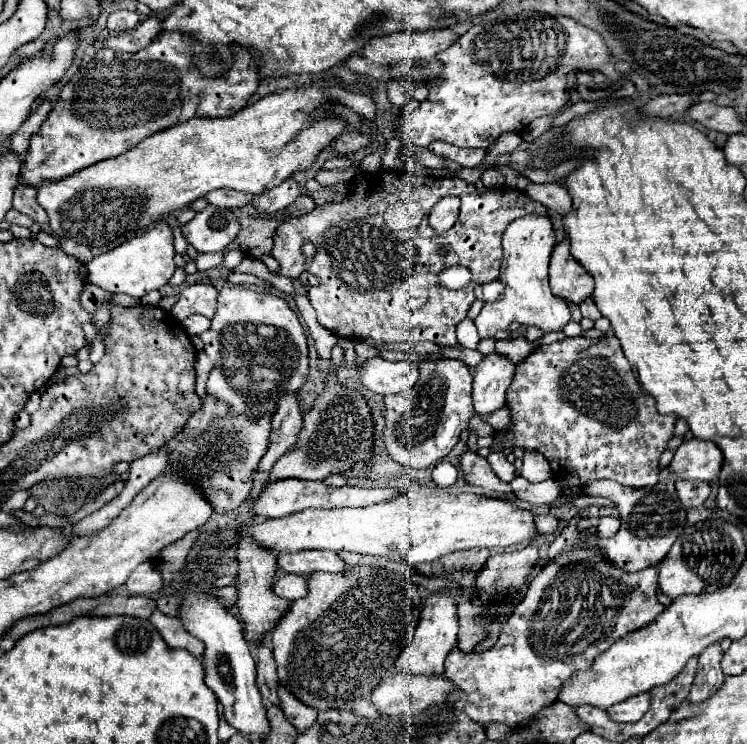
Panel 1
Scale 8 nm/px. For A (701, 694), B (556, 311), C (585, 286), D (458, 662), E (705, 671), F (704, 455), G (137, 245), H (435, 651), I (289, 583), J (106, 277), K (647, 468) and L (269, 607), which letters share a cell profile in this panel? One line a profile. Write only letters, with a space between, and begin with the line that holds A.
A E
B
C
D
F
G J
H
I
K
L

